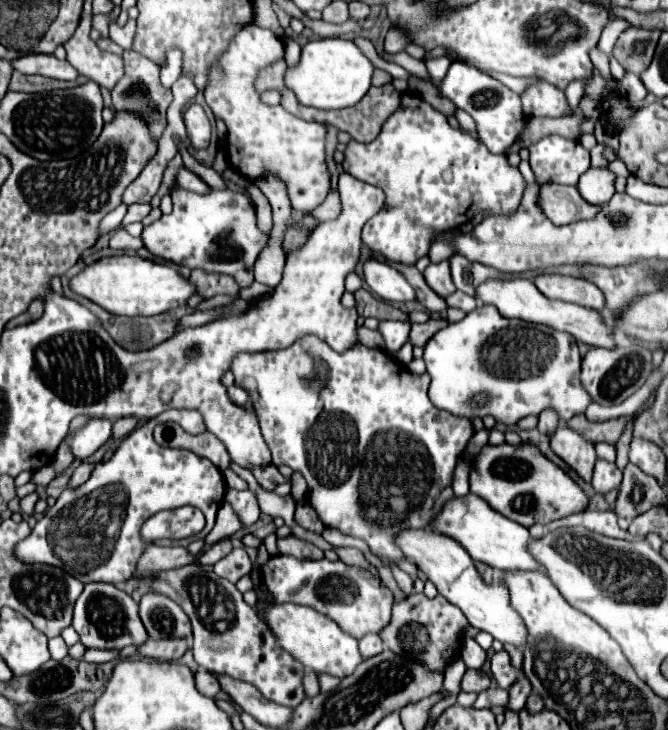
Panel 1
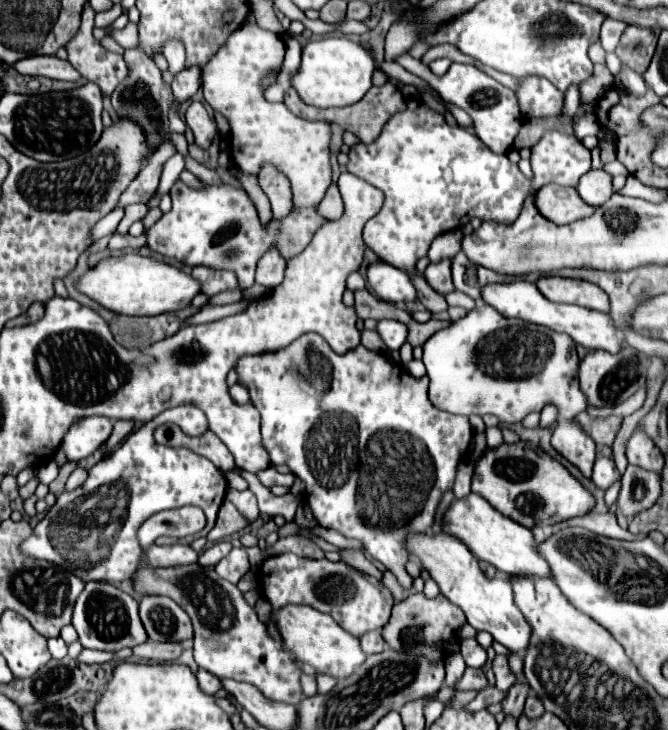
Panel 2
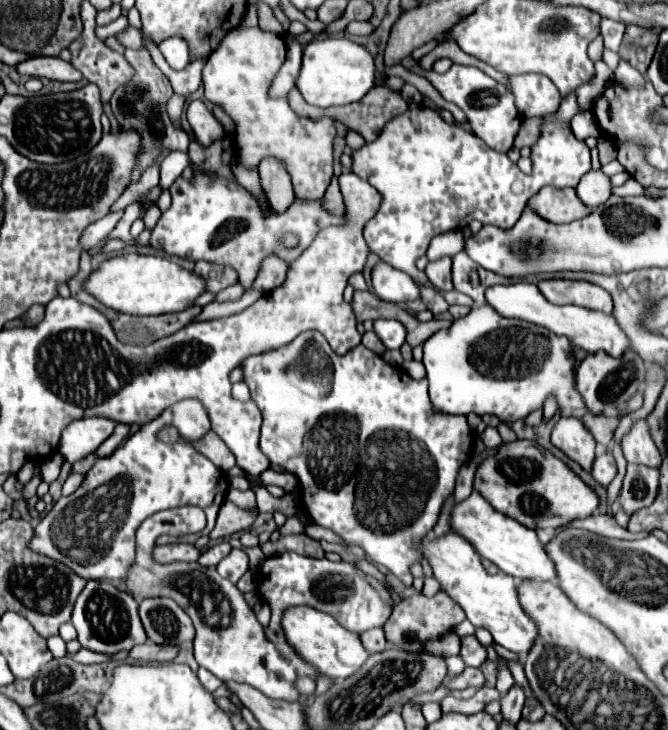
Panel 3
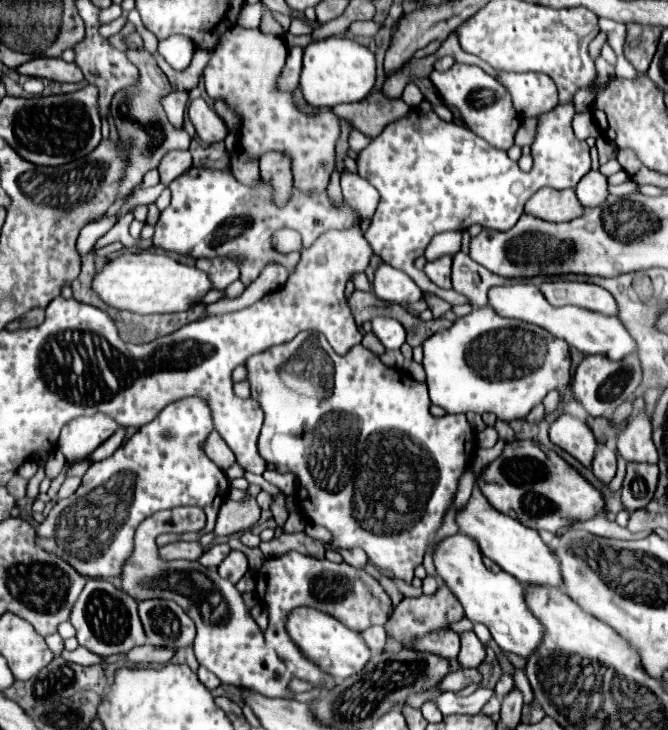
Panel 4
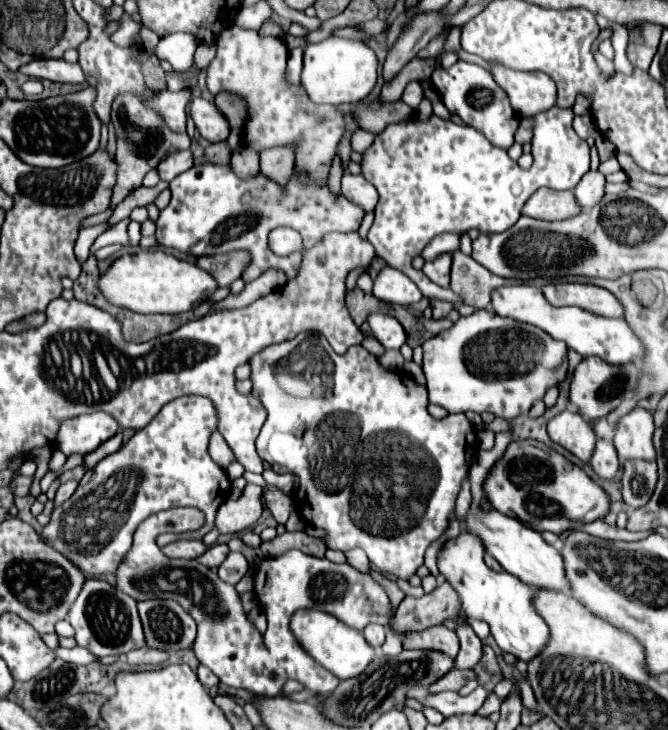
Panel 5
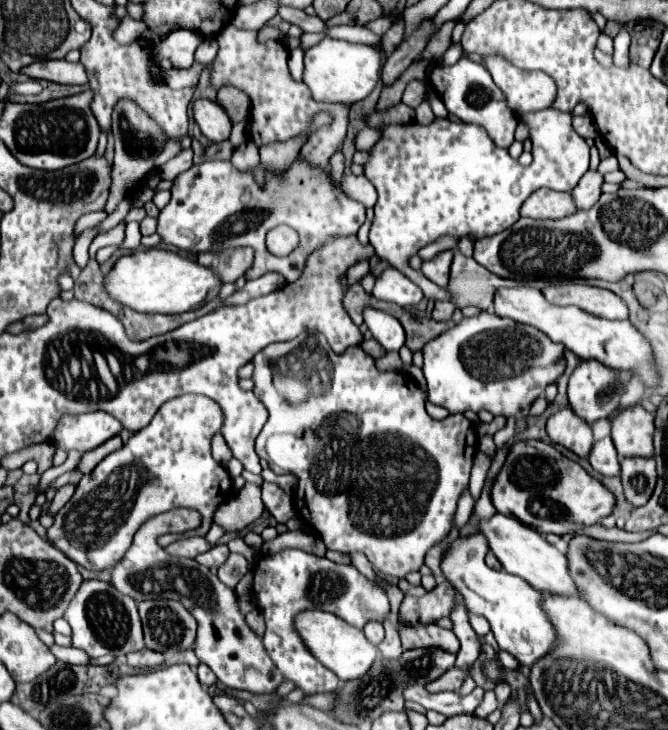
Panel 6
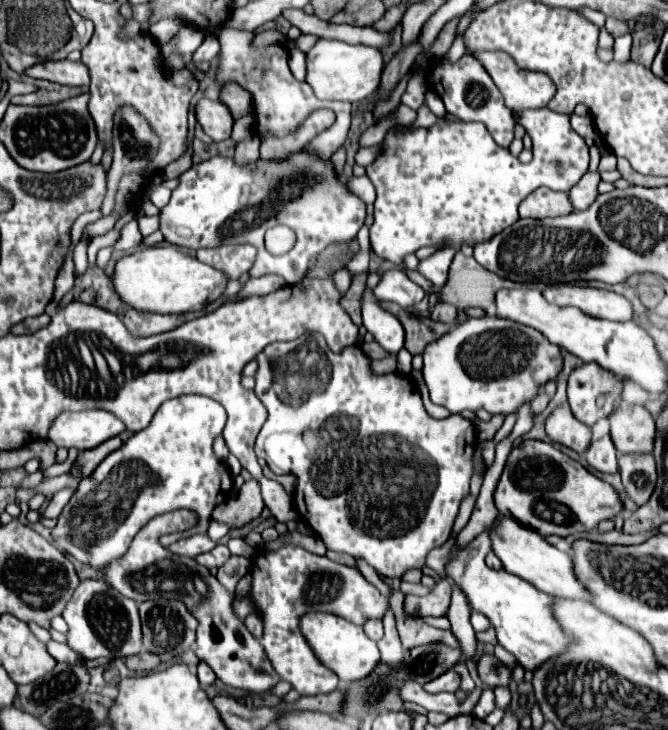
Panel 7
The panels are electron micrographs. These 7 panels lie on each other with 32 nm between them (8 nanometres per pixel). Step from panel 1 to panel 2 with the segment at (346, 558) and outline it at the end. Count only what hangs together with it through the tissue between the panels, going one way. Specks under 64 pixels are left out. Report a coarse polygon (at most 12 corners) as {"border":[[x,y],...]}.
{"border":[[342,550],[342,560],[352,568],[382,578],[370,560],[362,552]]}

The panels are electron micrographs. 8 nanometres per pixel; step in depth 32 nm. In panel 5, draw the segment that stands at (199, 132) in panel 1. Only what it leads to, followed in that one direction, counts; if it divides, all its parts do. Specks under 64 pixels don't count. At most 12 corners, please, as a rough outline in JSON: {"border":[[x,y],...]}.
{"border":[[192,100],[190,118],[208,142],[230,134],[212,102]]}

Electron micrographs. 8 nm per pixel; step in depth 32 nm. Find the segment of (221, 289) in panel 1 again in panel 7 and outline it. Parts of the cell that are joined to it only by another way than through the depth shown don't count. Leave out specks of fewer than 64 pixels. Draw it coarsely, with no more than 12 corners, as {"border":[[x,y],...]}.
{"border":[[252,246],[198,250],[196,258],[238,280],[256,258]]}

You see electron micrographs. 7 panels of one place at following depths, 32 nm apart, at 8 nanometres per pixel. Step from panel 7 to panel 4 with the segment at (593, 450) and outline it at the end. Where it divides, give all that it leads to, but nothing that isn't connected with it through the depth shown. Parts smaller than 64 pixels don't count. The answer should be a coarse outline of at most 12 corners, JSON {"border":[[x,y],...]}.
{"border":[[604,444],[596,450],[592,472],[604,484],[616,474],[616,456]]}

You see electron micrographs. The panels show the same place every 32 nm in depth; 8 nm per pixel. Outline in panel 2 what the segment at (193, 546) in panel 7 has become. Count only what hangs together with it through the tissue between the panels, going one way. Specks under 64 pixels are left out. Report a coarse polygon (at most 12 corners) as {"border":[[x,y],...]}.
{"border":[[152,544],[144,562],[154,568],[192,564],[198,554],[190,546]]}

